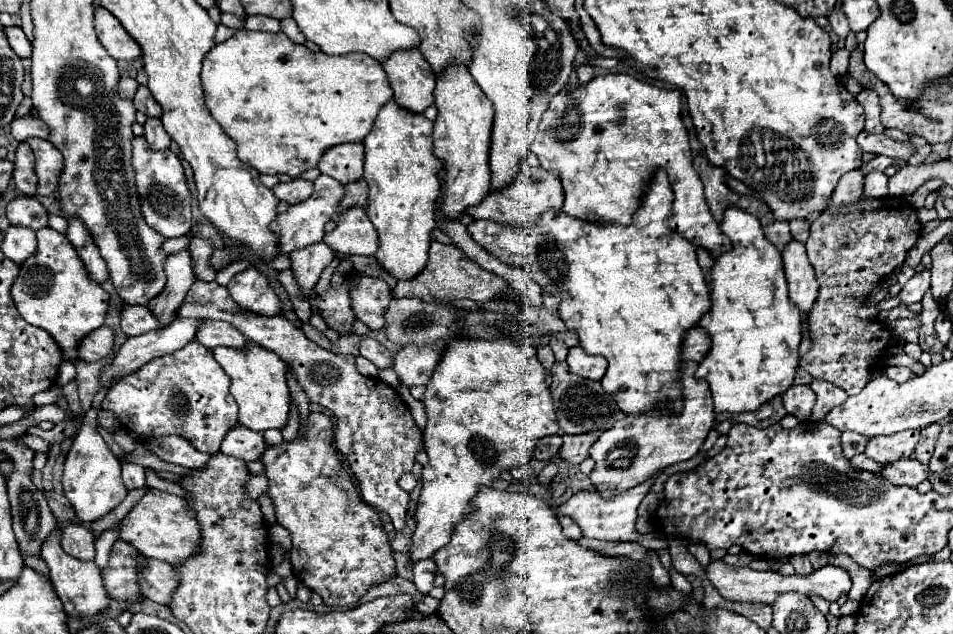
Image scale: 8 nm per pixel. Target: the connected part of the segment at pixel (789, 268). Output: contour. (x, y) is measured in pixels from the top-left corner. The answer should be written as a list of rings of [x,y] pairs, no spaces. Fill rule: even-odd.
[[[793,239],[789,245],[785,245],[781,255],[785,265],[785,277],[789,283],[789,297],[801,311],[809,313],[813,301],[817,299],[819,283],[815,281],[815,273],[809,265],[805,245]]]

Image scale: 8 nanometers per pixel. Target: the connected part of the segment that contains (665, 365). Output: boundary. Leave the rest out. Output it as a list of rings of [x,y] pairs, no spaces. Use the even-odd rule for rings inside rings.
[[[657,171],[649,181],[645,181],[645,187],[643,187],[643,193],[641,193],[641,205],[633,213],[631,225],[617,225],[617,223],[605,223],[605,221],[591,223],[591,221],[583,221],[583,219],[577,219],[577,217],[567,217],[567,213],[555,211],[555,209],[549,209],[549,213],[543,213],[541,221],[529,225],[529,229],[525,229],[525,225],[521,225],[521,229],[505,229],[505,225],[493,225],[493,221],[477,221],[477,219],[471,225],[467,225],[467,233],[487,253],[493,253],[505,265],[513,265],[513,267],[521,267],[521,269],[529,271],[533,281],[537,281],[545,293],[557,295],[561,299],[561,305],[559,305],[561,319],[565,321],[565,325],[569,325],[569,329],[577,331],[583,351],[591,353],[591,355],[603,355],[608,361],[607,373],[601,379],[603,389],[617,397],[617,405],[625,413],[635,413],[635,415],[649,411],[649,409],[657,407],[659,403],[671,403],[675,409],[677,409],[677,405],[681,405],[681,387],[677,385],[679,363],[681,363],[679,347],[681,347],[685,329],[693,327],[699,321],[699,317],[709,311],[709,293],[707,293],[707,285],[705,285],[705,279],[703,279],[703,271],[697,265],[697,255],[693,251],[693,243],[667,225],[667,219],[671,215],[671,205],[673,205],[671,183],[669,183],[665,171]]]

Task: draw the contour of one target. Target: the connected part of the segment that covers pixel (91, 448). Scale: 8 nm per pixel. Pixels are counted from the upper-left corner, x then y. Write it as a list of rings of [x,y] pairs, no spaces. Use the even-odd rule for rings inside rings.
[[[91,408],[87,411],[83,425],[75,437],[75,443],[67,453],[65,473],[63,473],[65,497],[71,501],[81,521],[97,521],[127,497],[127,489],[121,481],[121,461],[113,455],[113,451],[107,447],[107,443],[97,431],[96,418],[99,411],[100,408]]]

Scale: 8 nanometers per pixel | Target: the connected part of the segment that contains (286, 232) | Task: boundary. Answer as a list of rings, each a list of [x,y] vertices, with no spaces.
[[[329,175],[317,177],[313,195],[307,201],[303,201],[303,203],[291,205],[287,213],[281,213],[277,217],[277,221],[273,221],[271,229],[275,233],[279,233],[279,251],[283,255],[287,255],[293,249],[299,249],[299,247],[305,247],[305,245],[311,245],[311,243],[321,243],[323,235],[325,235],[325,223],[333,219],[333,215],[337,211],[337,205],[341,203],[343,193],[345,193],[345,185],[343,183],[335,181]]]

